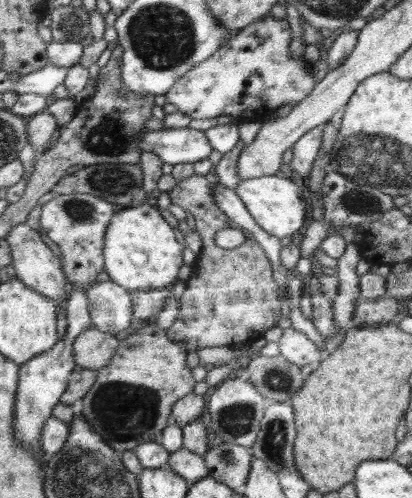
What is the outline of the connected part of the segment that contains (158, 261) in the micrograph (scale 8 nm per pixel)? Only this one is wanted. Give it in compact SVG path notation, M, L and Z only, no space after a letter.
M144 202L136 207L123 208L112 227L108 228L108 243L104 243L104 259L108 259L110 280L130 291L160 289L176 281L182 265L182 245L174 229L160 217L159 208Z

